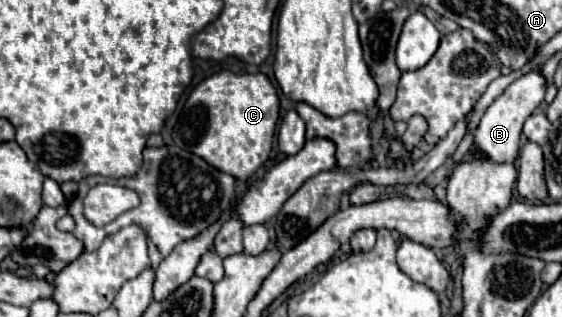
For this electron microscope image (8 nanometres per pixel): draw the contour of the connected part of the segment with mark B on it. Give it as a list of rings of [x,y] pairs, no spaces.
[[[530,72],[516,82],[512,82],[502,96],[498,96],[488,110],[484,112],[476,132],[474,132],[474,152],[480,152],[484,158],[498,164],[514,164],[520,150],[522,140],[522,124],[524,120],[542,104],[544,100],[544,78],[540,72]]]

